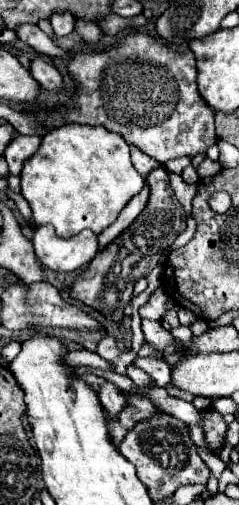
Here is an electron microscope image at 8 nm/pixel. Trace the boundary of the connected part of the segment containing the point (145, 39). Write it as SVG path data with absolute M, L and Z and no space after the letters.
M138 32L128 34L122 42L102 54L76 54L70 62L70 74L78 82L80 90L78 98L74 98L72 106L68 106L68 122L104 126L162 164L172 158L192 158L196 154L204 154L218 140L214 110L198 96L200 92L196 86L196 64L192 52L174 54L156 38Z

